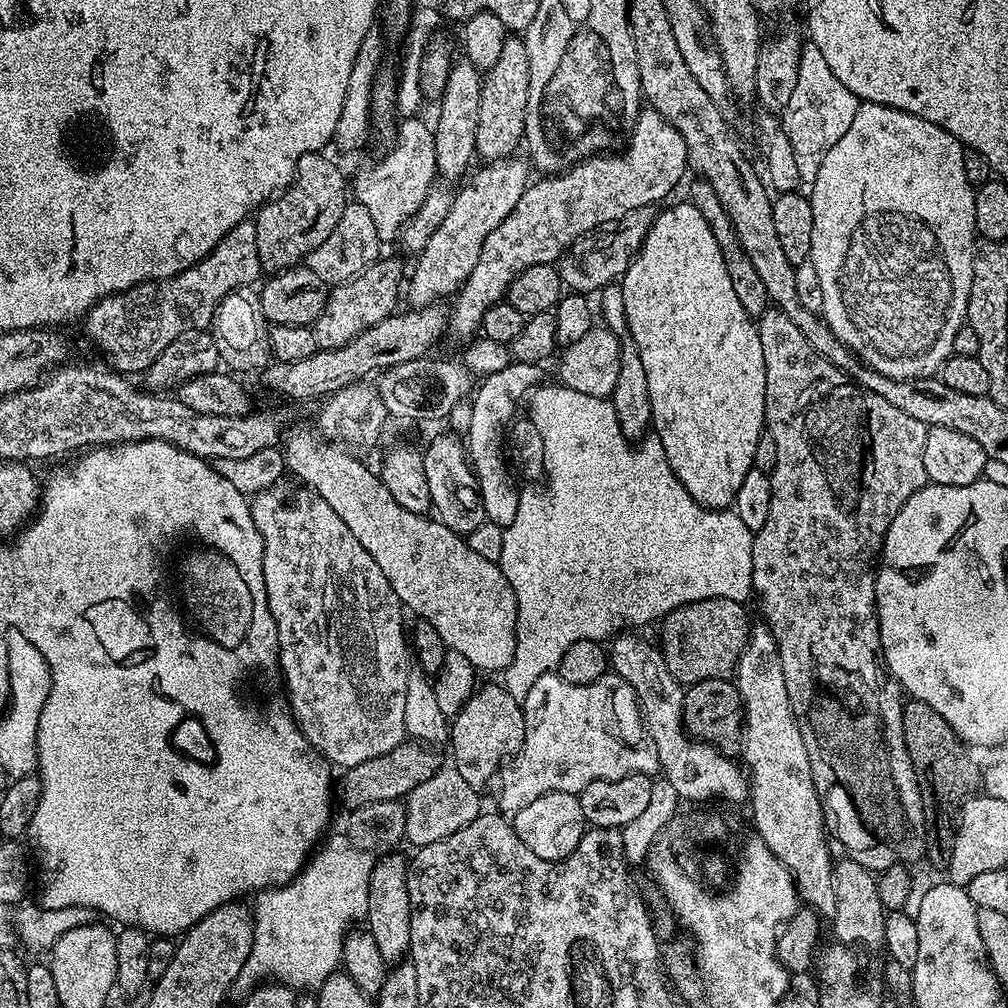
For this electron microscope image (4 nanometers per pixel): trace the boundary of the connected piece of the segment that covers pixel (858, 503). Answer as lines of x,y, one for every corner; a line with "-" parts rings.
770,306
766,309
758,318
756,329
762,342
762,354
766,358
764,422
767,435
772,436
774,446
778,446
778,462
774,462
774,470
770,473
770,515
766,517
766,526
762,526
762,530
755,532
752,537
752,586
755,595
760,595
760,608
764,611
763,623
767,624
774,634
778,658
782,658
782,674
786,674
786,694
790,694
790,706
794,710
798,730
802,730
802,742
806,742
806,754
810,758
816,792
831,823
832,820
836,823
836,836
840,839
841,846
848,851
845,852
847,859
858,862
864,868
871,868
876,874
895,864
912,866
915,865
915,860
926,856
920,840
922,800
912,762
905,756
904,745
901,744
900,706
896,688
884,677
876,659
877,635
880,633
876,617
876,569
880,550
884,546
884,535
886,530
890,530
890,522
894,522
894,514
898,514
904,503
929,483
926,462
922,462
929,427
918,422
918,418
910,418
910,414
905,414
892,403
886,402
886,398
861,388
855,380
849,380
830,362
826,362
826,358
815,352
810,342
806,342
806,338
802,338
802,330
798,330
798,326
794,326
794,322
786,318
781,308

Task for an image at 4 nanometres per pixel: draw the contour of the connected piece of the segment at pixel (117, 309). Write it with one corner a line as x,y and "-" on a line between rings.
251,219
243,220
238,222
238,226
234,226
234,230
224,235
222,242
218,242
206,258
202,258
185,272
180,272
168,280
139,284
125,292
113,292
110,296
102,296
88,311
87,316
83,317
84,332
94,343
100,344
105,358
112,363
109,365
115,371
121,374
144,374
166,346
190,332
205,331
211,325
215,308
219,303
236,288
255,285
256,275
261,275
261,272
256,225

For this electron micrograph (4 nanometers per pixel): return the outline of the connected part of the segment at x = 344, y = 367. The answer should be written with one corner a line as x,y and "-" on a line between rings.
437,302
407,311
387,316
382,322
370,326
362,334
346,342
346,346
321,348
310,354
310,358
301,358
298,362
276,360
268,364
262,372
265,386
288,400
320,402
346,386
371,377
368,376
371,372
376,374
390,366
398,366
398,362
427,357
431,353
428,351
448,332
449,309

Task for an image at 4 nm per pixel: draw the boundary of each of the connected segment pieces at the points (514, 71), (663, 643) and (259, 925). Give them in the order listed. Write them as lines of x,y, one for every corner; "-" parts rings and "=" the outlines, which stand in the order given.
508,34
498,62
483,73
480,82
476,156
481,161
506,159
517,151
516,147
521,147
526,122
526,102
529,98
530,62
526,58
526,46
519,35
=
706,598
698,602
690,602
678,606
668,612
659,621
660,640
658,647
666,662
666,670
674,674
674,678
682,685
691,686
703,680
723,680
731,677
736,671
736,663
742,654
744,645
748,642
750,619
745,605
730,598
=
343,835
327,837
326,843
311,857
296,877
278,888
266,888
255,893
252,925
254,942
250,958
238,974
237,989
251,990
264,981
287,984
293,990
318,990
326,978
330,978
341,967
344,945
356,924
368,915
370,902
370,878
378,856
375,851
356,847

